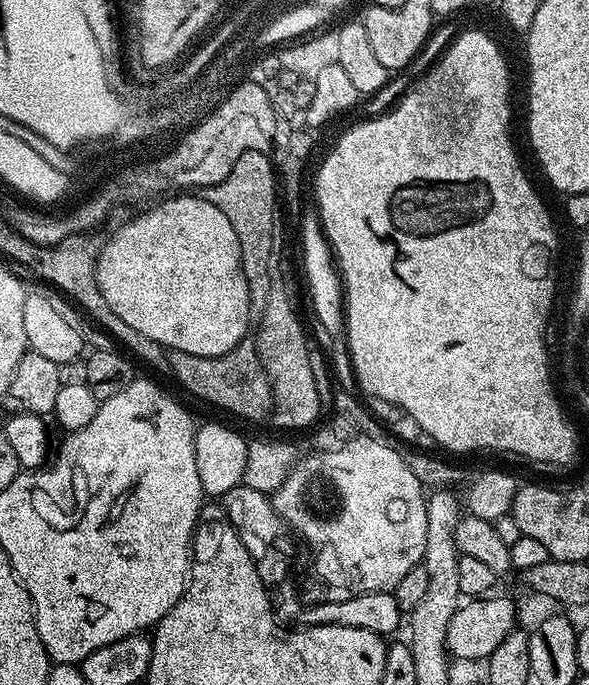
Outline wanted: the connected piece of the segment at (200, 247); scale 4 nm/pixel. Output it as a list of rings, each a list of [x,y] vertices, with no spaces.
[[[176,200],[176,204],[159,204],[153,206],[149,212],[133,218],[129,224],[124,224],[109,240],[103,241],[100,255],[96,257],[96,281],[98,290],[102,290],[102,298],[126,322],[126,326],[134,326],[140,336],[145,336],[153,345],[161,344],[164,350],[185,352],[195,356],[225,356],[228,352],[237,351],[240,339],[249,335],[244,329],[244,280],[240,280],[242,273],[236,265],[236,236],[232,236],[232,228],[228,228],[228,220],[216,212],[216,208],[208,208],[208,204],[200,204],[200,200]]]

